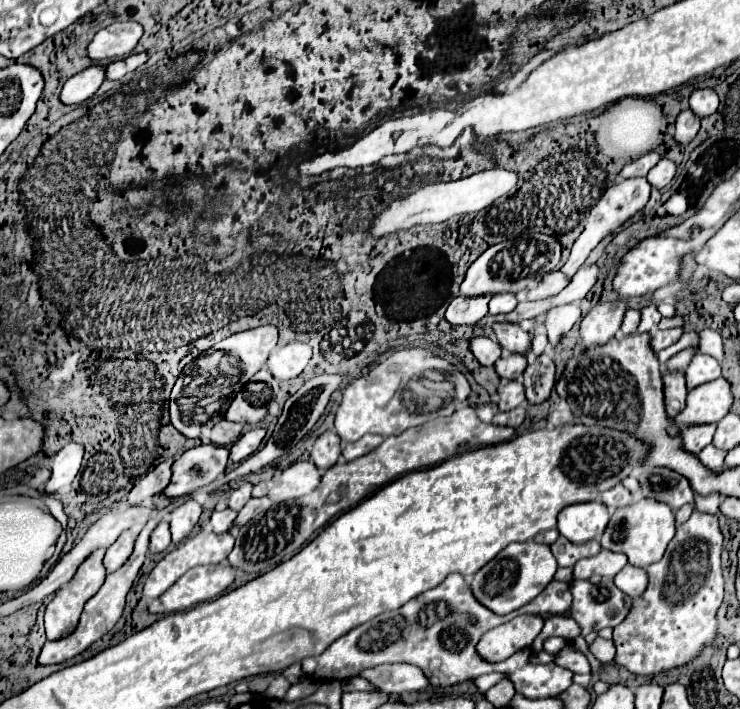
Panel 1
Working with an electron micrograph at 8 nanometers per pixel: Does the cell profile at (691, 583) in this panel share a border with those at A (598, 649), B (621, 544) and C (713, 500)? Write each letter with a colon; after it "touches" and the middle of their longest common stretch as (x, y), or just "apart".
A: touches (614, 650)
B: touches (665, 549)
C: touches (707, 512)

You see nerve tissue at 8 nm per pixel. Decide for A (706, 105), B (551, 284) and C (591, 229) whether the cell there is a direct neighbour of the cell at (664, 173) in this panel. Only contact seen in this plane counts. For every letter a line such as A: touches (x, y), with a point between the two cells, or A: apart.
A: apart
B: apart
C: touches (649, 181)

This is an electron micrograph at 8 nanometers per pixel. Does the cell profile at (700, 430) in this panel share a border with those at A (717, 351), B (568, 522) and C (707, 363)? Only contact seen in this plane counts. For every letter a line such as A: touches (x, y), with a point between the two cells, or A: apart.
A: apart
B: apart
C: apart

